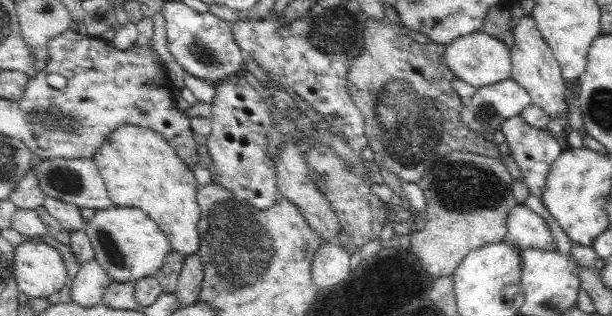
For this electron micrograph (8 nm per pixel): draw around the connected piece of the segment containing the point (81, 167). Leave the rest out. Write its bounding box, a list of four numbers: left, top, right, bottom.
[29,159,111,210]

